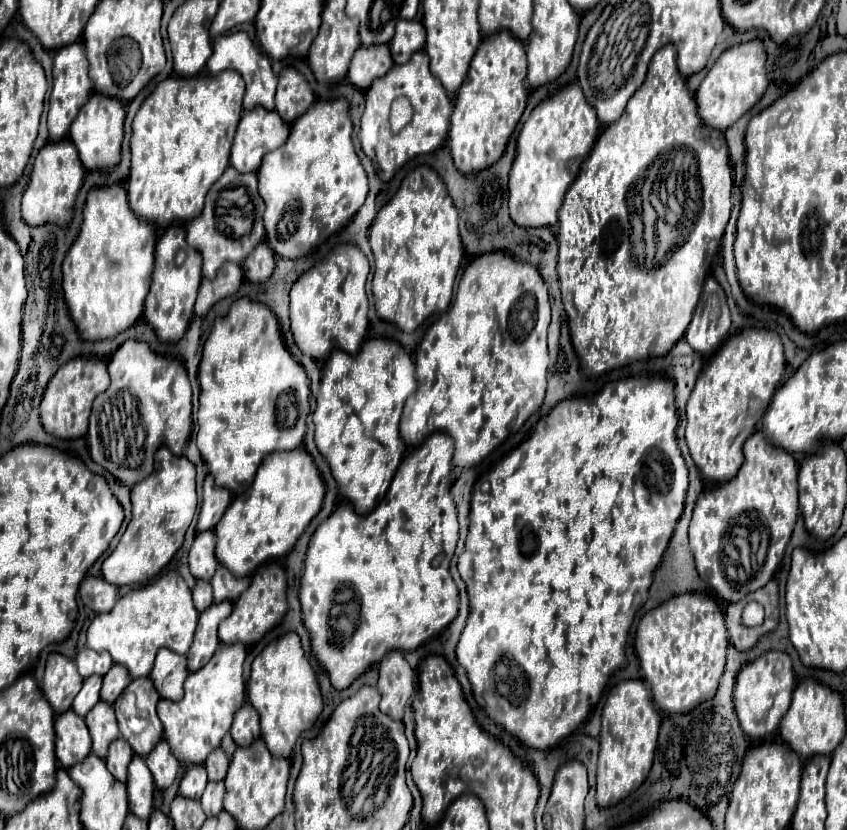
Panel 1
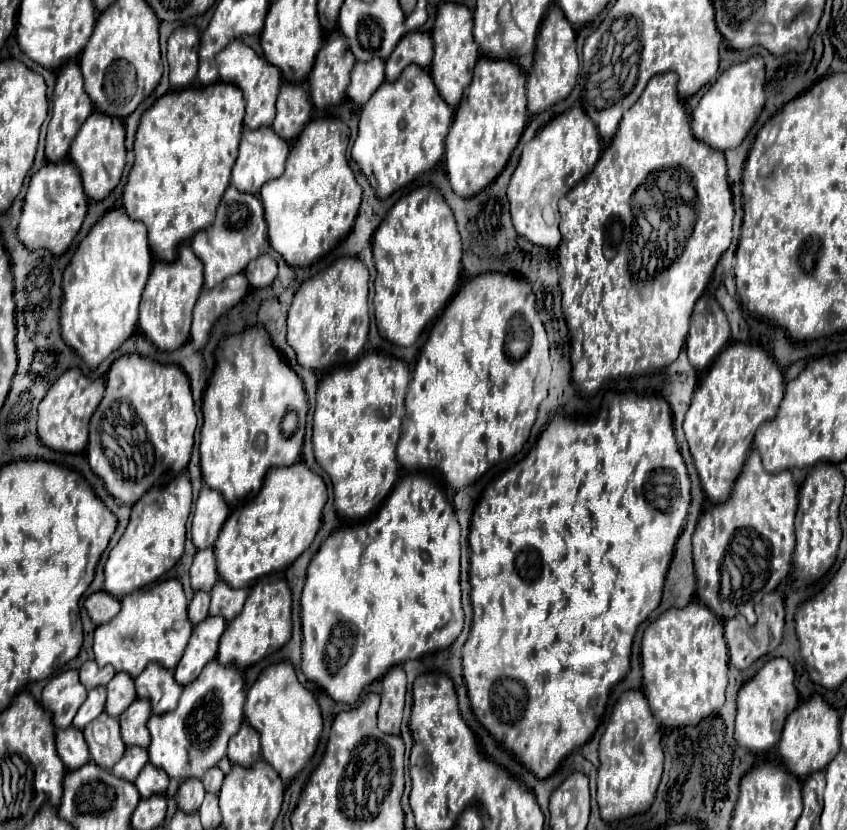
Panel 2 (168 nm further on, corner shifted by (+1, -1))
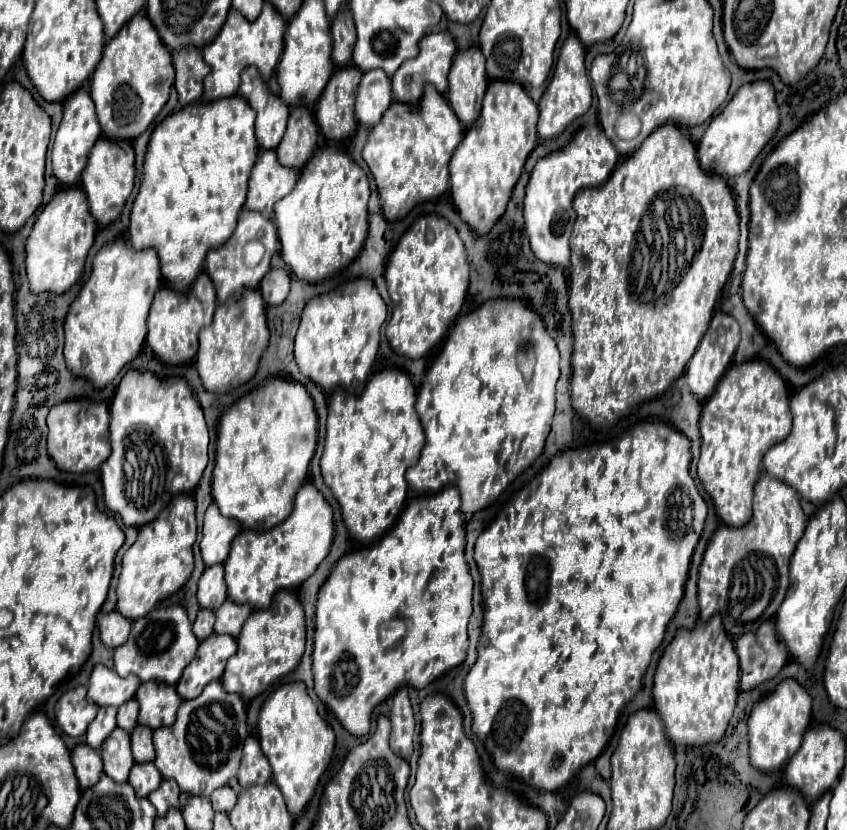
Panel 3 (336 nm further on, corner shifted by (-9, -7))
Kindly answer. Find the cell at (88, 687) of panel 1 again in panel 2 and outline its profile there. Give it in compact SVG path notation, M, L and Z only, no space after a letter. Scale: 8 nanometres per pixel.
M92 688L92 690L88 690L86 702L76 712L74 726L80 728L80 730L84 730L84 726L88 722L92 722L96 716L100 716L104 712L104 704L106 704L106 690L104 688Z

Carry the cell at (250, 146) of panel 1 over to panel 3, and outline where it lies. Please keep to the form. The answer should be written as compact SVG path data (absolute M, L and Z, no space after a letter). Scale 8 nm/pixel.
M260 150L248 182L248 198L244 206L274 220L276 200L286 196L296 180L296 170L284 168L274 150Z

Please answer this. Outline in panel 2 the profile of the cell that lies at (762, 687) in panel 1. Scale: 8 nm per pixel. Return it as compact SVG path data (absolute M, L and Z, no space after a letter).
M786 658L768 660L756 674L750 678L738 696L738 714L736 714L736 742L738 746L750 752L766 752L778 740L786 716L798 706L798 690L794 688L794 670Z

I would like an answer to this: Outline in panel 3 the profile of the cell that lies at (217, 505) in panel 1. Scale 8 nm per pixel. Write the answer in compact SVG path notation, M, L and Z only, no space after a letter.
M216 504L206 510L204 516L204 536L200 540L200 552L206 566L224 564L230 552L230 544L240 532L240 524L232 518L224 518Z

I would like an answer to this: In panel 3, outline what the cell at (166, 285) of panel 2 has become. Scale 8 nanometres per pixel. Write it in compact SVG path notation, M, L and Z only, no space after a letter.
M204 272L196 278L190 294L180 294L170 288L160 288L150 306L146 344L152 348L158 360L170 366L190 362L198 350L198 332L212 322L214 310L216 310L216 290L208 274Z

